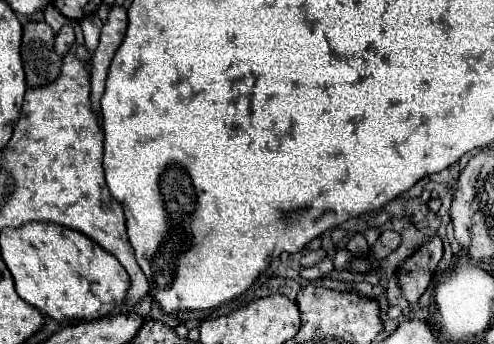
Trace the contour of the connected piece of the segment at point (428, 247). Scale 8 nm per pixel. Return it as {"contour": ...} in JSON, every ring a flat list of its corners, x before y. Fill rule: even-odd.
{"contour":[[434,236,434,238,426,240,406,260,398,278,400,278,402,294,410,304,416,304,418,298,426,292,440,258,442,258,442,240,438,236]]}

